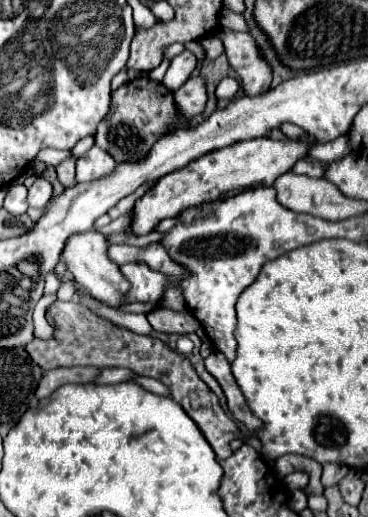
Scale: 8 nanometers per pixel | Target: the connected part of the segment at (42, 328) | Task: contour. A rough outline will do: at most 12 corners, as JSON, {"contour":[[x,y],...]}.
{"contour":[[57,293],[43,296],[33,311],[34,336],[48,340],[53,328],[45,318],[46,307]]}

